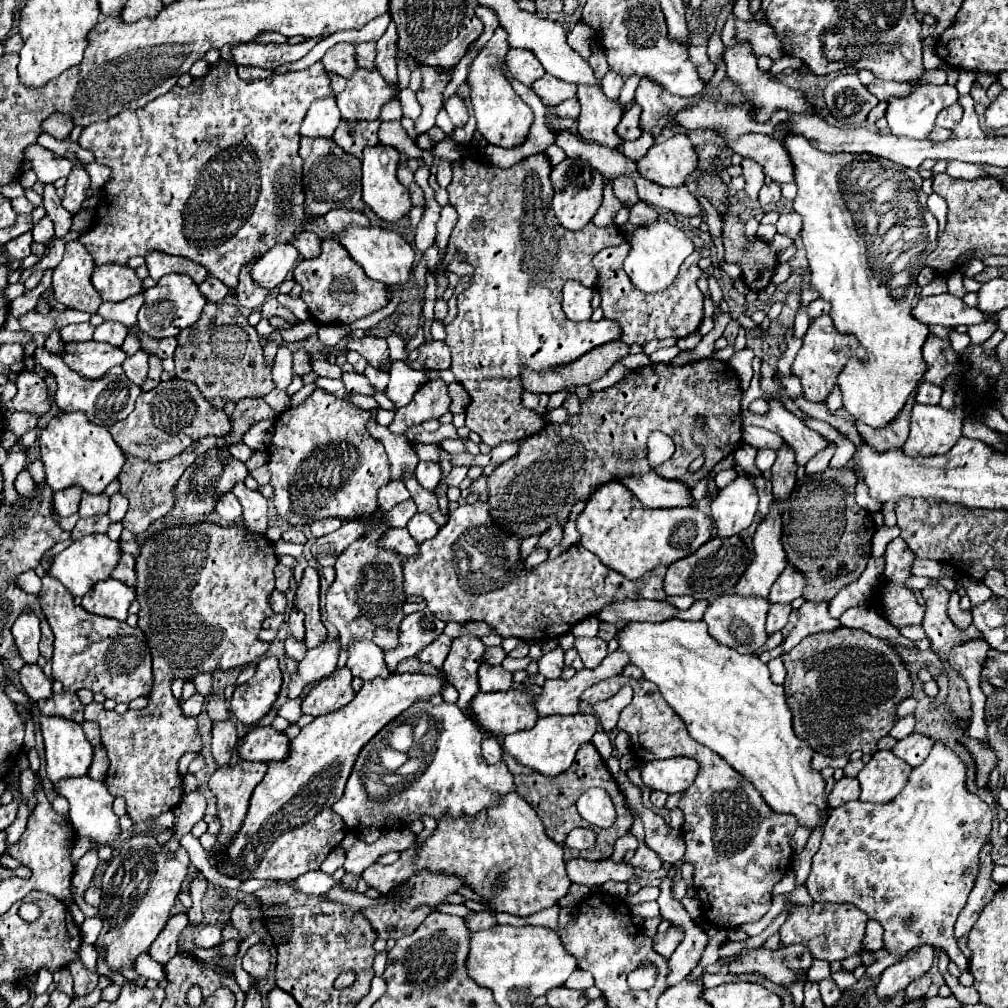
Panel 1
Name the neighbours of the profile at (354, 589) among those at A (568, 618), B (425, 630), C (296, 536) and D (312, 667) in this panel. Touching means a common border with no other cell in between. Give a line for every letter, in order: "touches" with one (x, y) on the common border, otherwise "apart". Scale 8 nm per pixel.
A: touches (403, 577)
B: touches (398, 636)
C: apart
D: touches (339, 653)

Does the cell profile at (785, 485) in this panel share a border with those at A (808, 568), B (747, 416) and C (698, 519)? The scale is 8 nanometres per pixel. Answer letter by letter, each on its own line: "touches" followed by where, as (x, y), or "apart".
A: touches (790, 493)
B: touches (794, 453)
C: apart

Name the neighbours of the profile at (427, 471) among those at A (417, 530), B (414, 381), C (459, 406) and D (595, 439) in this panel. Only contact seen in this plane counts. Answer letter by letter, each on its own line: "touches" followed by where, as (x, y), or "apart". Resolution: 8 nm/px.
A: apart
B: apart
C: apart
D: apart

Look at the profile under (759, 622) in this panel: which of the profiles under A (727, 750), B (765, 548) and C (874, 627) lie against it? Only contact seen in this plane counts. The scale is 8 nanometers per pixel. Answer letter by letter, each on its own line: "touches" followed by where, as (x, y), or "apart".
A: touches (723, 643)
B: touches (749, 596)
C: apart

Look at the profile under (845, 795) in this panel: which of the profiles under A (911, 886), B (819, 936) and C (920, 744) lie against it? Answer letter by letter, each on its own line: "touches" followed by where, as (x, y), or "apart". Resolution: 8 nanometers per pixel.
A: touches (844, 803)
B: apart
C: apart

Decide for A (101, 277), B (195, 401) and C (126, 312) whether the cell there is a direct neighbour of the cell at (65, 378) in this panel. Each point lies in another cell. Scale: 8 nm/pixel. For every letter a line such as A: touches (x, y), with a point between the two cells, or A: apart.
A: apart
B: touches (129, 412)
C: apart

